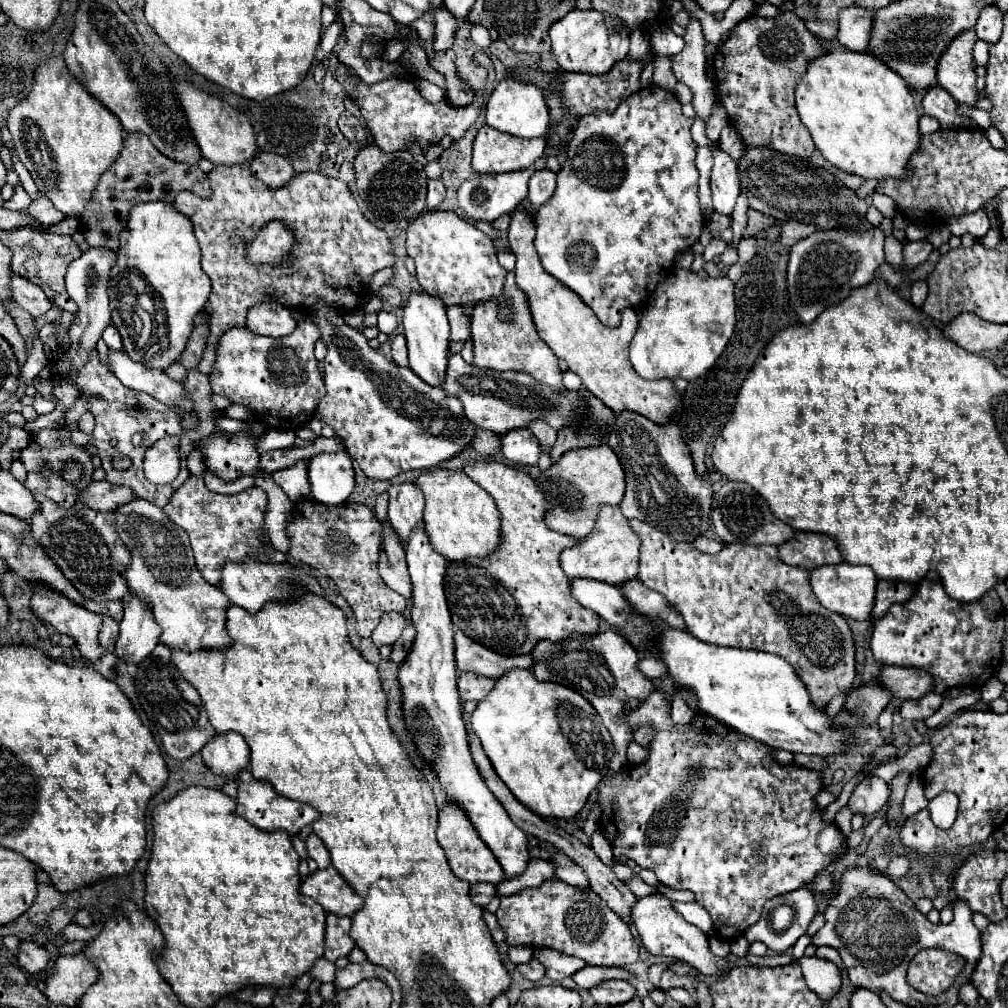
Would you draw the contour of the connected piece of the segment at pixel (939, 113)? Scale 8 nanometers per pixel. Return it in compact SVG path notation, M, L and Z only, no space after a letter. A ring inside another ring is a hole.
M933 86L927 90L927 94L923 98L923 110L925 110L925 114L937 118L941 122L941 128L973 126L971 118L959 114L959 106L957 106L955 98L939 86Z

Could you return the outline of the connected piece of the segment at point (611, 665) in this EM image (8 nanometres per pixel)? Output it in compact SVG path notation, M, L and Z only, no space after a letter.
M607 630L607 632L599 632L597 636L575 634L571 638L571 642L565 640L559 644L543 640L535 648L533 656L535 656L535 664L533 664L531 672L535 674L537 680L559 682L559 684L583 694L593 704L593 708L601 716L603 724L609 728L611 738L613 738L613 746L615 746L607 774L612 776L619 772L627 764L625 752L627 752L629 742L633 740L633 732L625 724L617 724L615 716L623 712L623 706L631 698L645 700L649 696L649 692L655 690L653 682L637 668L639 654L631 648L631 644L627 644L627 640L621 634Z

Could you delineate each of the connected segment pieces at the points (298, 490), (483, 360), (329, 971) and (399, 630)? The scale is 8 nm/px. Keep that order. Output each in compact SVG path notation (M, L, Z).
M309 458L300 460L286 469L271 474L273 480L283 488L283 492L289 496L291 502L299 502L299 500L305 500L305 498L313 498L311 496L311 488L309 488L307 464L309 464Z
M509 272L507 274L507 282L505 282L505 296L513 300L511 310L515 312L515 324L499 324L497 318L497 304L475 304L473 312L471 312L471 338L473 338L473 352L475 352L475 366L483 366L483 368L495 368L499 372L503 370L517 370L517 372L527 372L531 376L535 376L539 382L551 386L551 388L563 388L561 384L561 370L557 366L557 356L553 354L553 350L539 338L535 324L533 324L533 316L529 310L529 302L527 296L521 288L517 288L515 282L515 274Z
M321 958L315 962L315 966L309 970L309 974L313 974L319 982L333 982L335 978L335 964L329 962L327 958Z
M389 612L387 616L383 616L383 620L379 622L379 626L377 626L375 632L371 634L371 638L373 638L373 642L375 642L377 646L395 644L395 640L401 638L405 626L407 626L407 620L405 620L403 614L399 614L399 612Z

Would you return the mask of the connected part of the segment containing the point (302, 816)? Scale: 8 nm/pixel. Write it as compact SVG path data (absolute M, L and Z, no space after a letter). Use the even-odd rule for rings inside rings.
M249 770L239 772L237 786L239 786L239 794L237 794L237 810L235 810L235 814L243 816L247 822L251 822L259 830L265 830L265 832L285 830L291 836L295 836L297 832L301 832L301 828L305 828L311 822L315 822L315 820L321 818L321 812L319 810L315 810L309 804L295 802L295 800L287 800L287 798L279 796L277 792L273 792L273 788L267 782L255 780Z

